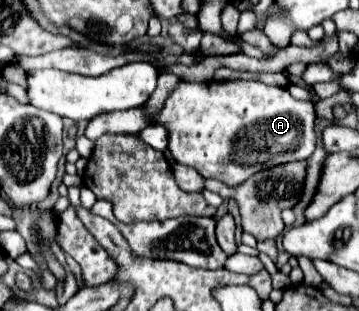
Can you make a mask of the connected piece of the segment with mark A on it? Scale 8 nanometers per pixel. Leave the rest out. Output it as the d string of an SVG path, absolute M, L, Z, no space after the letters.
M180 81L174 93L166 99L166 105L158 115L146 119L140 107L98 115L88 123L84 135L96 141L104 133L140 133L150 123L162 123L170 129L168 149L176 161L180 161L182 165L194 167L202 177L212 177L228 187L238 187L258 171L264 171L282 163L290 163L290 161L306 161L316 147L314 119L316 119L314 105L310 101L294 99L282 87L270 87L258 81L232 81L232 83Z

